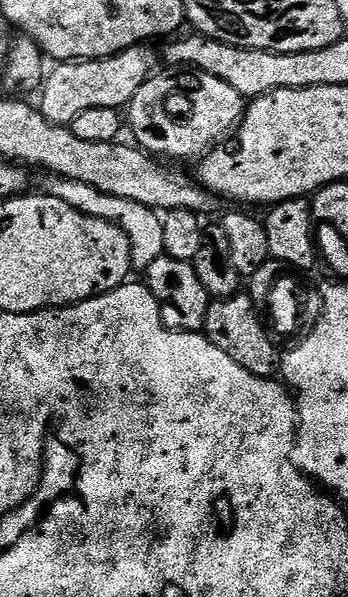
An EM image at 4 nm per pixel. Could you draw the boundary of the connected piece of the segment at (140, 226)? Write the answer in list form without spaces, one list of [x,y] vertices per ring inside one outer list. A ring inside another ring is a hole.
[[[56,179],[53,182],[52,189],[50,189],[51,196],[70,203],[70,207],[74,207],[94,219],[104,219],[117,225],[127,235],[130,239],[132,263],[137,270],[147,271],[150,263],[154,263],[154,259],[164,256],[162,217],[157,210],[146,207],[142,203],[134,203],[130,199],[118,199],[118,195],[106,195],[86,183],[65,181],[63,179]]]

